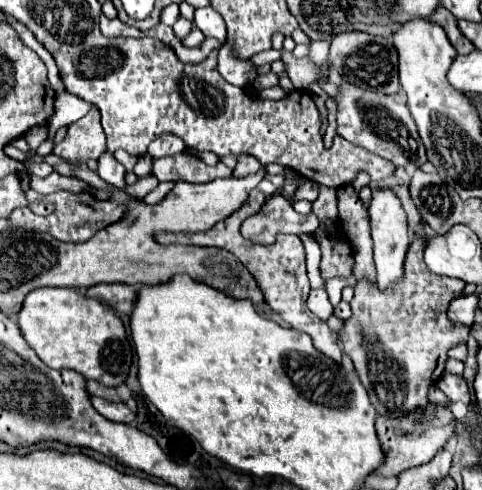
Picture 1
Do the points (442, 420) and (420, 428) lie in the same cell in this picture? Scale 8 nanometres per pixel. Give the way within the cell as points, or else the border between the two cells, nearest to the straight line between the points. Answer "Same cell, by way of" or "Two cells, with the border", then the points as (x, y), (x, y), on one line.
Same cell, by way of (432, 422)

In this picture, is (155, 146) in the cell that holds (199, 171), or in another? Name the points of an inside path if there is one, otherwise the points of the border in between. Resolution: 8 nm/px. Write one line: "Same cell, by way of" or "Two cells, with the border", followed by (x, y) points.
Two cells, with the border (172, 156), (177, 155), (181, 152), (188, 151)

